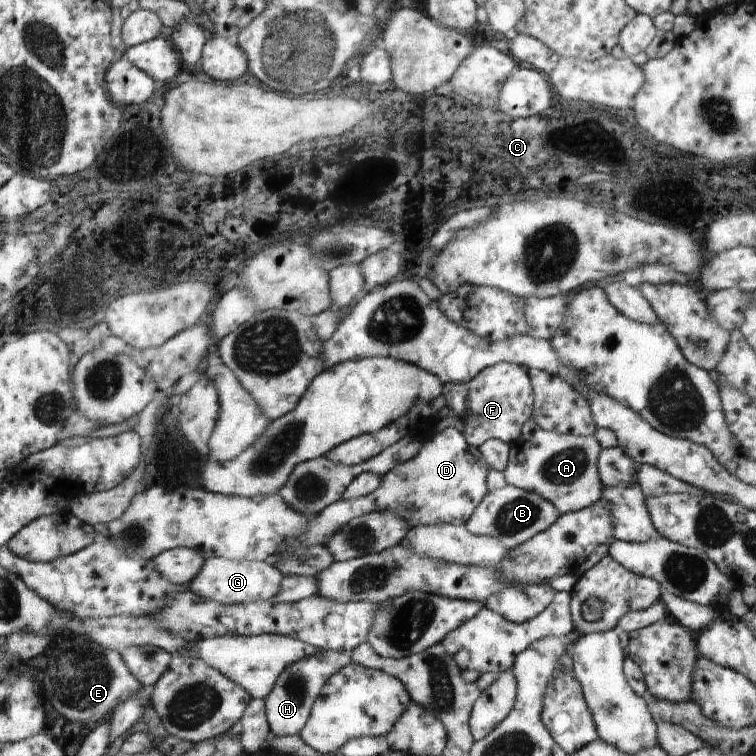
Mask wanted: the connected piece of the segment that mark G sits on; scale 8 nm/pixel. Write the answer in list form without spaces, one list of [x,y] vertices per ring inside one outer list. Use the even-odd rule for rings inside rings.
[[[212,557],[202,563],[201,571],[188,584],[196,597],[202,597],[223,605],[249,603],[253,600],[270,601],[281,590],[283,574],[267,561],[233,561],[224,557]]]

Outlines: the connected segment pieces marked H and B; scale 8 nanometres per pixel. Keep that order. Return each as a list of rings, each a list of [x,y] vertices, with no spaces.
[[[322,651],[308,659],[297,661],[286,667],[276,682],[271,694],[265,699],[267,721],[274,735],[298,735],[308,720],[312,705],[328,678],[336,675],[345,666],[352,663],[348,651]]]
[[[504,485],[488,492],[464,526],[472,534],[497,538],[509,550],[532,539],[539,532],[548,530],[561,515],[549,500],[538,493]]]

